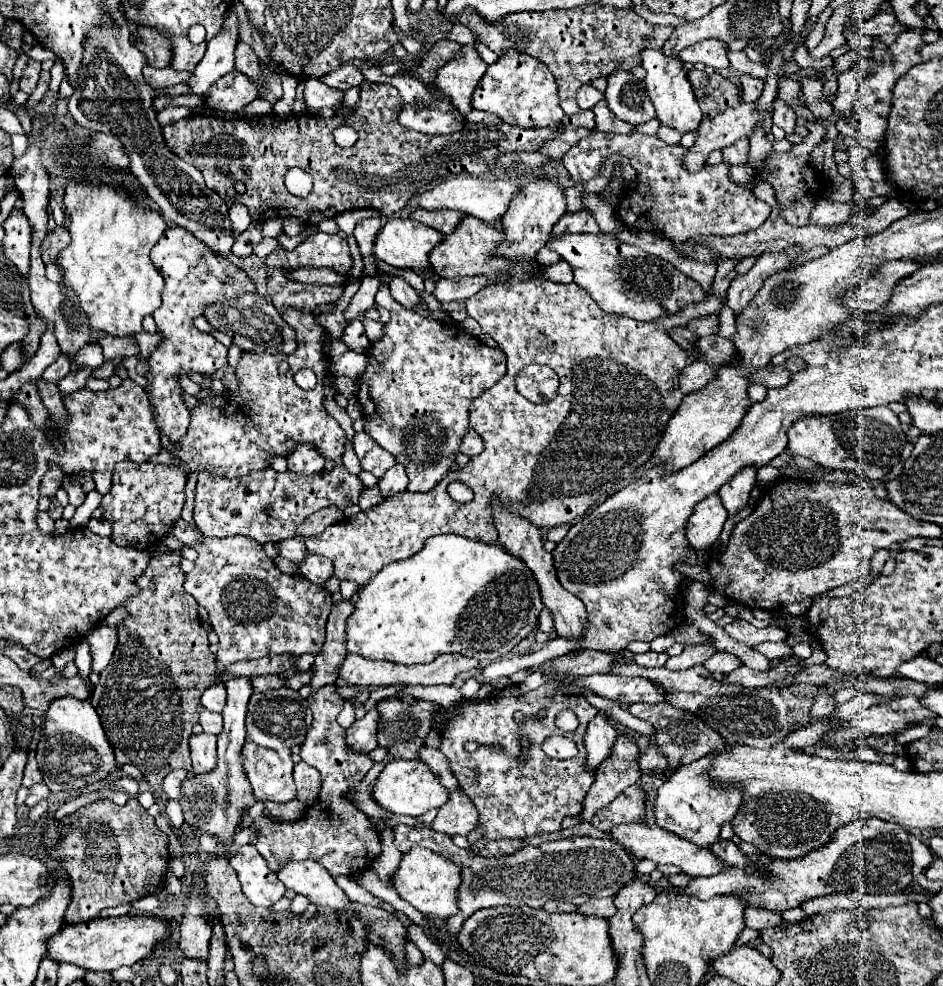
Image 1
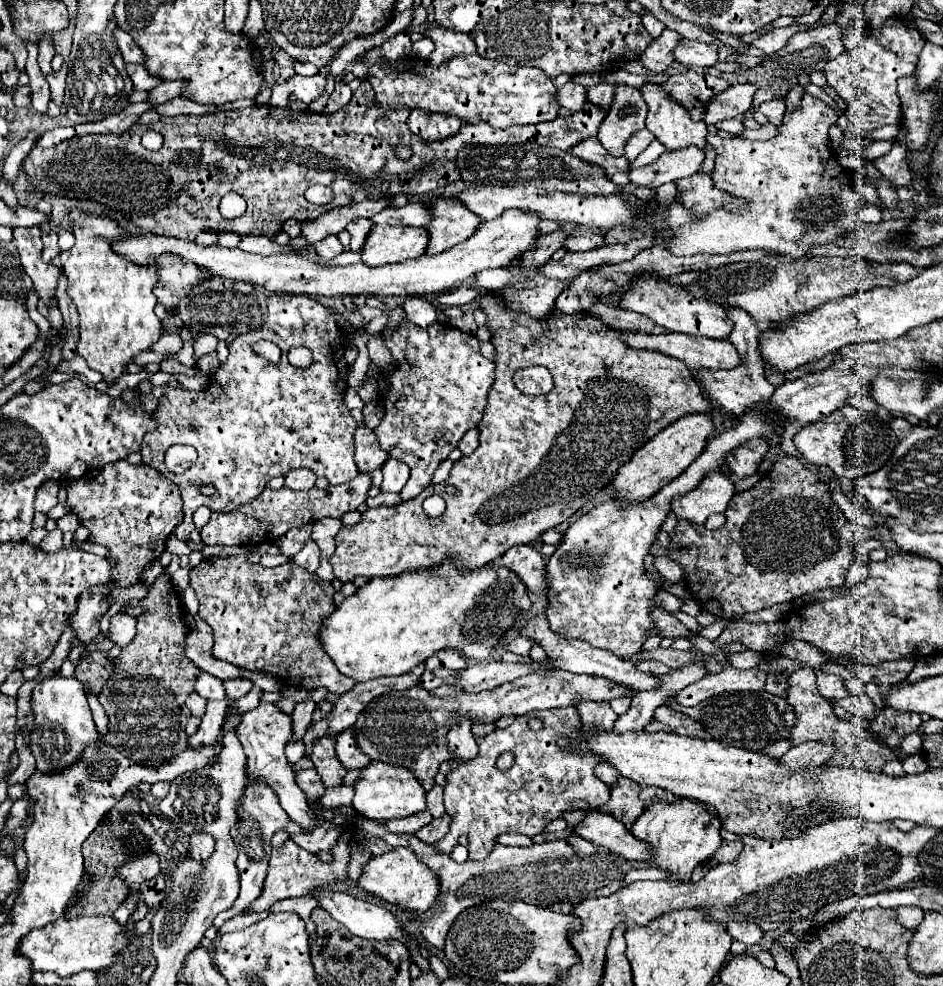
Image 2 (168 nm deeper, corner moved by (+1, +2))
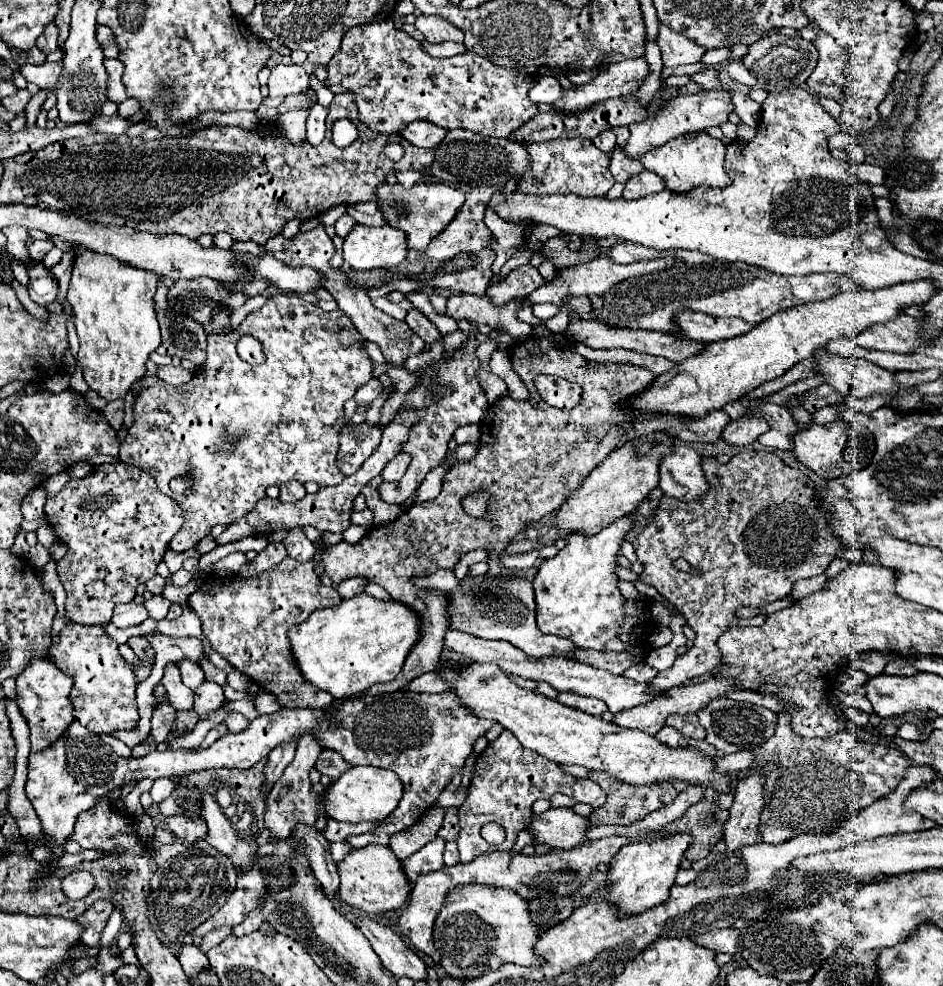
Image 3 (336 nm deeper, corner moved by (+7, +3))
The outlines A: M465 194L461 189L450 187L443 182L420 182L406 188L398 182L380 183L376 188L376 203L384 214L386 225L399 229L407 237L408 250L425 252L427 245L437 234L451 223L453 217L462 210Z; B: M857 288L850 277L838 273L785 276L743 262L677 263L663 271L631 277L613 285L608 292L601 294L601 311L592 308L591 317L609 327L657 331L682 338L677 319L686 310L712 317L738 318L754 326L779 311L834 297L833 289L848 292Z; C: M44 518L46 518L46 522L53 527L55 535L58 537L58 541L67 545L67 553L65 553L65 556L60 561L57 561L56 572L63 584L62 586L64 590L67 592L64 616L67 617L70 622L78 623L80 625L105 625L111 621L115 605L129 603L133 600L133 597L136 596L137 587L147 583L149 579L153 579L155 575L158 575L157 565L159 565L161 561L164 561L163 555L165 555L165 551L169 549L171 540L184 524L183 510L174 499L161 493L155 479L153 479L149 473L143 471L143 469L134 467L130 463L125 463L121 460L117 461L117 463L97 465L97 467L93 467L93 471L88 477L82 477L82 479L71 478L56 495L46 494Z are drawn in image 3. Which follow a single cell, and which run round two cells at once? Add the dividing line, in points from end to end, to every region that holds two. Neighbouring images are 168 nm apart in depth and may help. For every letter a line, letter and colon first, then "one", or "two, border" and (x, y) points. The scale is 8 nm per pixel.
A: one
B: one
C: one

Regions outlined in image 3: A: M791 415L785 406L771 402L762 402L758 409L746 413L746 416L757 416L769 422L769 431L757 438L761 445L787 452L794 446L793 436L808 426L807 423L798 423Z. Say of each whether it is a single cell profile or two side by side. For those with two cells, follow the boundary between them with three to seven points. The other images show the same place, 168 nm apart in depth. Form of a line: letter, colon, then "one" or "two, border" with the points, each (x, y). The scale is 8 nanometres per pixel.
A: one

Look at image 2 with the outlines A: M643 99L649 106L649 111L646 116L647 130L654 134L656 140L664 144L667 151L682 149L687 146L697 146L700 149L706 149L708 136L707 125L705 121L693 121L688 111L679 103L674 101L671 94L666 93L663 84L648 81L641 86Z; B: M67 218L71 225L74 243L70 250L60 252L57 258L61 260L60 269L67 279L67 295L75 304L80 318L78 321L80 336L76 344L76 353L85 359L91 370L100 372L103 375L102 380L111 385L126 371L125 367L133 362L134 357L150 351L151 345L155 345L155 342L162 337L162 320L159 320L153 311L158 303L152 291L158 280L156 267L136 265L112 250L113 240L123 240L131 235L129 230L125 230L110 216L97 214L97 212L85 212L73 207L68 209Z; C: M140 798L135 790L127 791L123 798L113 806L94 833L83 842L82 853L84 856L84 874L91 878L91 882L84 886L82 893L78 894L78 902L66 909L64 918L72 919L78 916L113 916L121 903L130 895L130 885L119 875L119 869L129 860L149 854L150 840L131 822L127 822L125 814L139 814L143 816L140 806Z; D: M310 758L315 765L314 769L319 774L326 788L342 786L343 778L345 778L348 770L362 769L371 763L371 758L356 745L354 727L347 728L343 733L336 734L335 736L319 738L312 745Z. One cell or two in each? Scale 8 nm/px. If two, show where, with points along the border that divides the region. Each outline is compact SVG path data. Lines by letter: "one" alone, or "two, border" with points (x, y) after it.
A: one
B: one
C: one
D: two, border (335, 736), (335, 756), (347, 770)

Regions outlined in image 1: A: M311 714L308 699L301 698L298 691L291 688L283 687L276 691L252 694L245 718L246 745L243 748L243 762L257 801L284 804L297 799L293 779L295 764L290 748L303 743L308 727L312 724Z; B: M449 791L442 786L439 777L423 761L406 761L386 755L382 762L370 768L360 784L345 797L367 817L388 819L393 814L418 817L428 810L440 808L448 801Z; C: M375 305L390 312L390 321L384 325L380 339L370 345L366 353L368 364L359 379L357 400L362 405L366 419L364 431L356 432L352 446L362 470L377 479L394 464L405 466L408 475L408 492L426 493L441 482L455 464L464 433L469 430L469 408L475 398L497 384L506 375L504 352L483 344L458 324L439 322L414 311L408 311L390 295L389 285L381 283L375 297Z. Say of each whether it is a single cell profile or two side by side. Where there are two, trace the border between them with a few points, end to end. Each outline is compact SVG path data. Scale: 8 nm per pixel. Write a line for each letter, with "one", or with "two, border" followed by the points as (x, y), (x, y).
A: one
B: two, border (394, 759), (388, 761), (383, 766), (368, 793), (378, 806), (392, 814)
C: two, border (364, 431), (381, 447), (397, 462)

